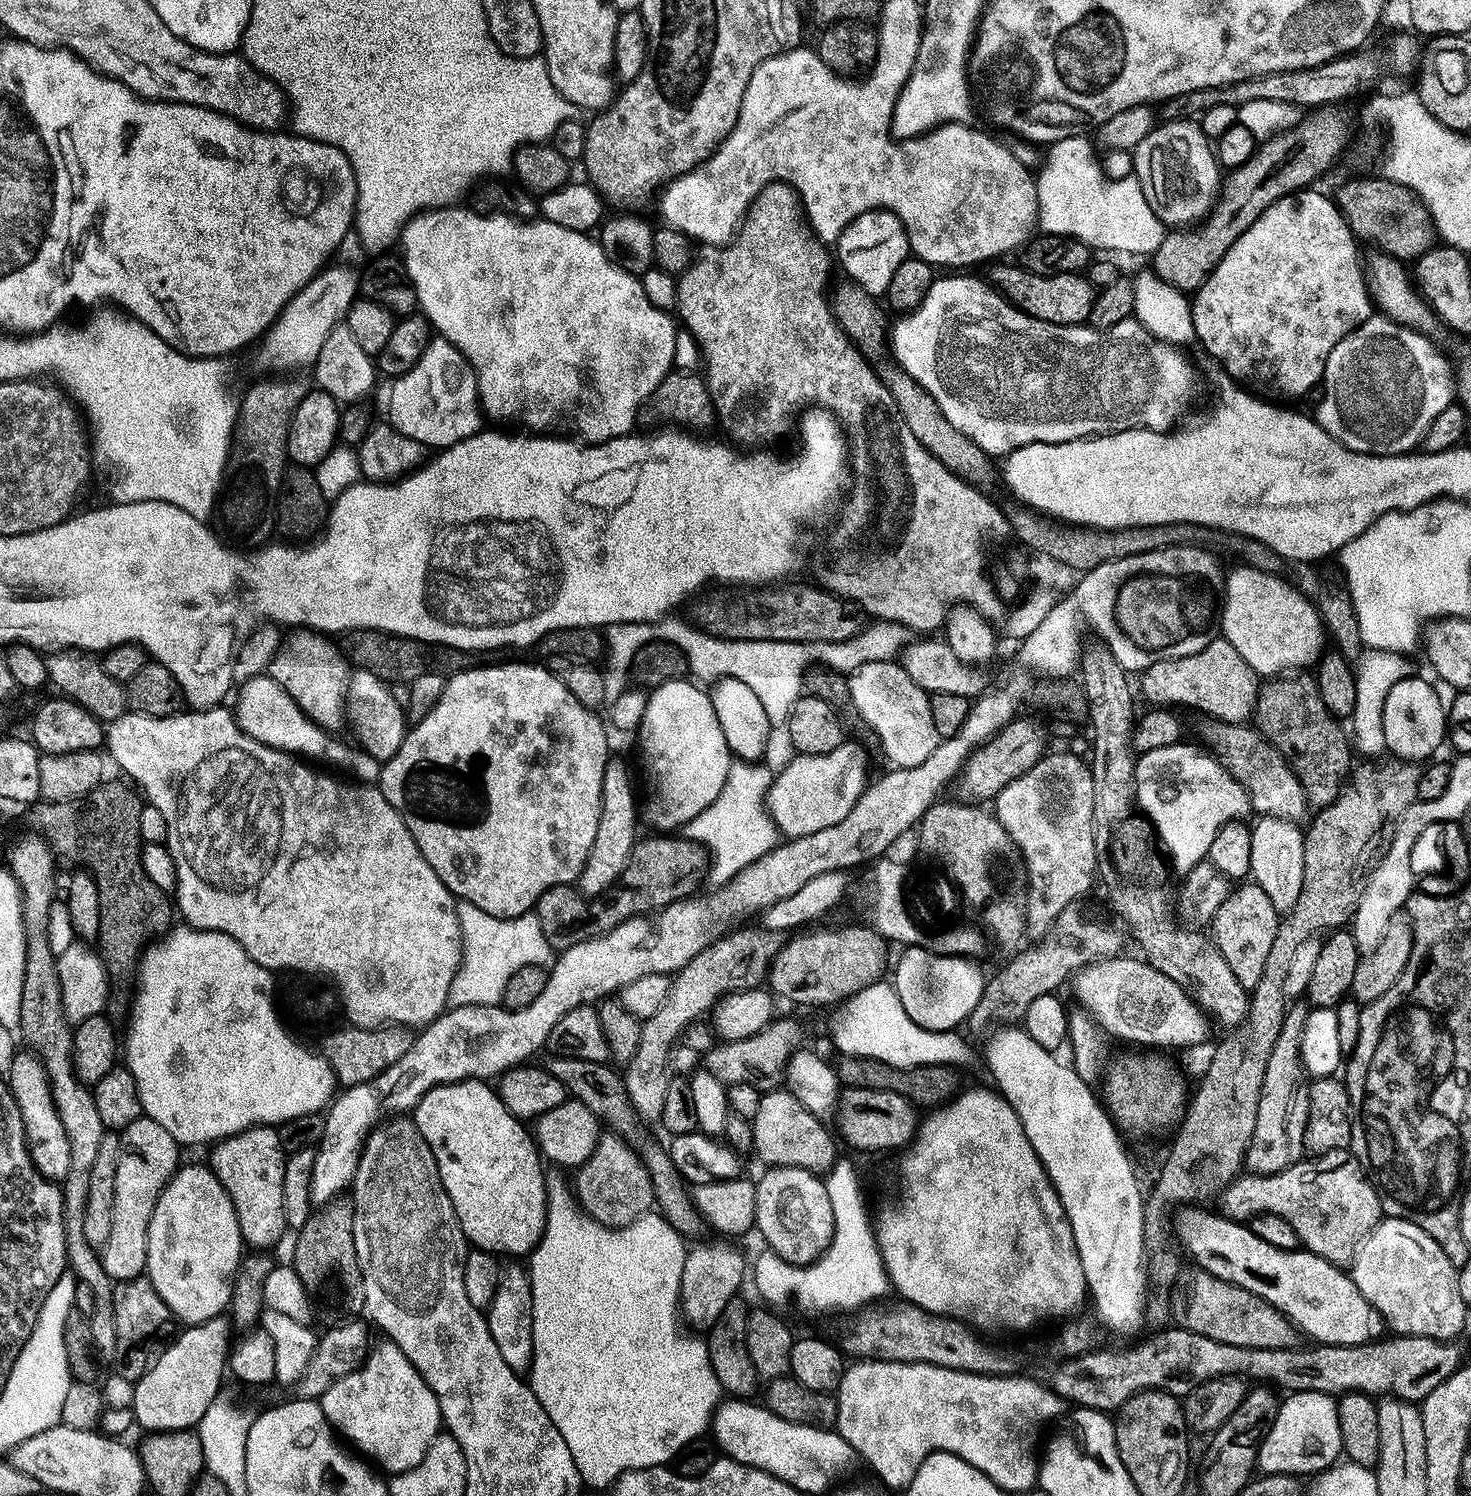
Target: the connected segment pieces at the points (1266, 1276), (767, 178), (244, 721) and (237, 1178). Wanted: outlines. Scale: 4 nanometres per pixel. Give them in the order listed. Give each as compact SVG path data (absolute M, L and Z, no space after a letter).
M1184 1206L1174 1216L1175 1239L1185 1253L1188 1251L1192 1255L1191 1263L1195 1267L1214 1274L1214 1278L1242 1286L1242 1290L1250 1290L1250 1294L1270 1302L1301 1333L1309 1332L1316 1344L1365 1344L1385 1335L1386 1325L1380 1312L1358 1290L1351 1275L1343 1267L1307 1250L1282 1250L1278 1246L1270 1246L1270 1242L1262 1242L1262 1238L1258 1238L1258 1234L1254 1234L1247 1223L1228 1220L1215 1211L1203 1212L1200 1208L1203 1207Z
M797 46L788 52L779 52L777 56L772 56L766 62L762 62L758 66L758 70L754 70L740 103L740 113L744 115L744 118L737 120L734 128L730 130L730 134L712 155L707 156L695 168L684 172L681 176L677 176L676 179L669 180L663 185L662 191L659 193L659 196L661 195L660 212L664 215L663 223L667 227L676 228L679 232L686 233L693 241L699 242L701 240L699 243L704 246L719 246L729 243L735 237L740 225L743 224L744 218L748 214L748 207L752 205L752 199L769 184L783 182L785 185L791 186L797 197L802 201L807 223L816 238L822 242L834 242L840 237L845 226L854 218L858 218L863 212L877 210L892 212L904 223L904 227L908 230L909 249L921 260L933 266L949 264L952 267L949 269L952 270L963 269L960 268L963 264L976 264L979 260L992 262L997 258L1007 257L1004 256L1007 252L1014 251L1013 253L1015 253L1017 250L1023 249L1024 245L1032 239L1034 229L1038 224L1036 219L1036 211L1038 210L1036 182L1033 173L1028 173L1031 172L1029 165L1023 164L1011 147L1007 148L1006 145L1000 144L1000 140L996 138L993 138L989 144L912 144L908 139L901 138L897 138L893 144L884 144L884 140L874 138L874 144L872 144L872 138L868 140L866 126L864 126L866 124L864 116L868 112L868 110L864 110L864 100L870 98L872 80L866 74L861 75L859 78L839 75L834 70L830 70L830 66L826 66L826 62L822 62L811 47L804 47Z
M267 674L255 676L239 689L240 697L234 703L234 715L240 728L268 746L280 748L283 752L293 753L309 761L325 760L328 764L337 764L340 768L353 768L355 779L360 782L376 782L380 779L381 761L359 747L351 748L343 744L326 728L320 728L307 716L298 702L282 688L274 677Z
M272 1126L248 1128L237 1136L227 1136L225 1140L213 1143L210 1148L210 1167L234 1206L241 1241L252 1250L275 1249L284 1232L289 1231L284 1205L286 1151L276 1132L279 1131Z

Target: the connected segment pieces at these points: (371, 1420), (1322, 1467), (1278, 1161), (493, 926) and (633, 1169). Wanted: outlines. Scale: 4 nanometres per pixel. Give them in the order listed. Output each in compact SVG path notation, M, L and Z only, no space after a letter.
M383 1343L377 1348L375 1345L369 1351L367 1359L360 1368L333 1380L331 1386L319 1398L318 1403L322 1414L328 1419L328 1423L341 1437L344 1435L353 1444L351 1447L357 1453L365 1452L365 1454L360 1454L367 1457L373 1465L376 1463L377 1469L385 1468L385 1470L380 1469L385 1473L399 1474L406 1470L414 1470L414 1466L418 1466L418 1462L422 1462L422 1458L426 1458L434 1438L441 1435L442 1421L438 1398L434 1394L434 1390L430 1390L430 1386L422 1378L422 1374L406 1358L406 1354L402 1354L402 1350L398 1350L396 1344Z
M1294 1392L1283 1397L1276 1417L1260 1447L1258 1464L1265 1473L1297 1478L1315 1477L1328 1471L1344 1451L1336 1409L1337 1397L1326 1392Z
M1289 1003L1282 1020L1282 1030L1274 1041L1274 1050L1270 1050L1258 1098L1258 1118L1254 1122L1254 1134L1244 1154L1244 1168L1253 1176L1278 1174L1305 1159L1304 1139L1306 1118L1310 1110L1310 1076L1300 1062L1300 1046L1304 1031L1308 1028L1309 1011L1307 1003Z
M461 903L456 913L460 919L462 959L450 986L448 1002L451 1007L463 1004L499 1005L504 995L506 982L522 966L527 964L547 965L553 959L552 943L542 934L542 926L534 914L518 918L494 918L478 906Z
M617 1134L601 1135L600 1141L596 1144L594 1154L590 1154L590 1158L586 1163L580 1165L575 1173L576 1184L574 1180L574 1195L581 1208L588 1215L594 1217L600 1224L606 1225L608 1228L625 1228L628 1224L633 1224L641 1216L647 1216L653 1211L654 1201L652 1198L652 1182L650 1174L641 1153L635 1152L633 1145L624 1137Z

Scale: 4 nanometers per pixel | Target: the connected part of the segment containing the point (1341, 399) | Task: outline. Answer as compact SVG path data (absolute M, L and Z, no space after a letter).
M1383 314L1369 316L1366 322L1342 338L1339 349L1326 362L1322 381L1324 397L1314 411L1316 423L1321 424L1339 444L1355 452L1368 452L1371 456L1411 453L1423 441L1434 418L1453 403L1454 372L1452 376L1452 364L1444 356L1448 357L1413 328L1389 320Z

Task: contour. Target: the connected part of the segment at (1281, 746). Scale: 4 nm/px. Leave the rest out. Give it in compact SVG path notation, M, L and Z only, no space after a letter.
M1284 674L1279 678L1268 678L1261 683L1260 692L1256 696L1256 710L1254 713L1254 727L1256 731L1263 734L1282 754L1282 758L1294 770L1302 790L1306 794L1306 802L1309 809L1319 810L1330 806L1334 798L1338 798L1340 789L1344 787L1353 767L1354 748L1349 737L1340 729L1341 721L1326 710L1326 702L1322 702L1320 686L1311 675Z

